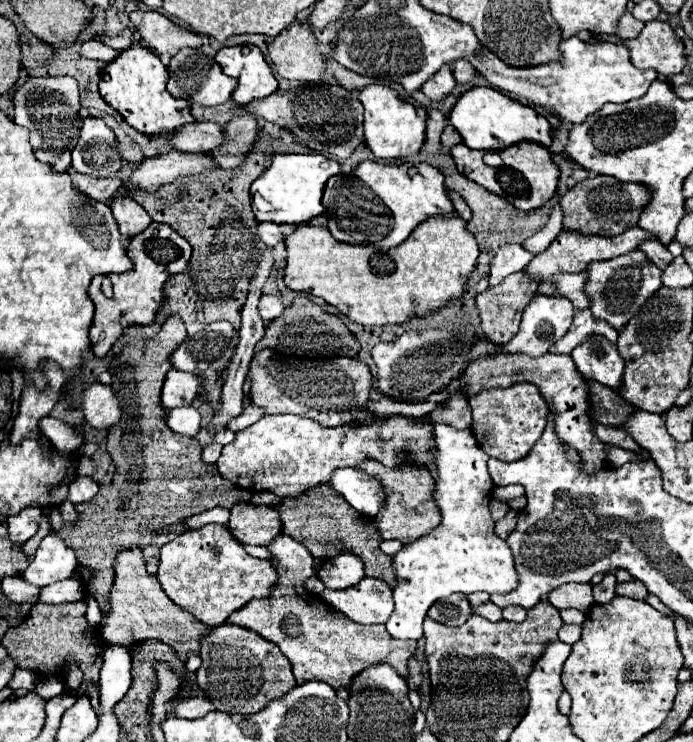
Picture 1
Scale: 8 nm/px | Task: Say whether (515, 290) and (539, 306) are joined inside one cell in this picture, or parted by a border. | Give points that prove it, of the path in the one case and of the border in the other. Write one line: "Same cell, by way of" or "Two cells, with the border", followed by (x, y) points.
Two cells, with the border (504, 345), (519, 332), (524, 308), (539, 293)

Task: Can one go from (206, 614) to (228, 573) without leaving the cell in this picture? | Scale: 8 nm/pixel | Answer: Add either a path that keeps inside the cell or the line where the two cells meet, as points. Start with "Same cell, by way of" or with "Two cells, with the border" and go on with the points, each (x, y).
Same cell, by way of (216, 612)

